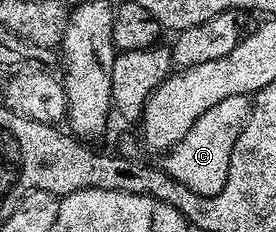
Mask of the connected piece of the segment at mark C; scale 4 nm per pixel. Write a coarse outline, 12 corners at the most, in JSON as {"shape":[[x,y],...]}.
{"shape":[[246,96],[210,106],[163,157],[202,197],[226,186]]}

